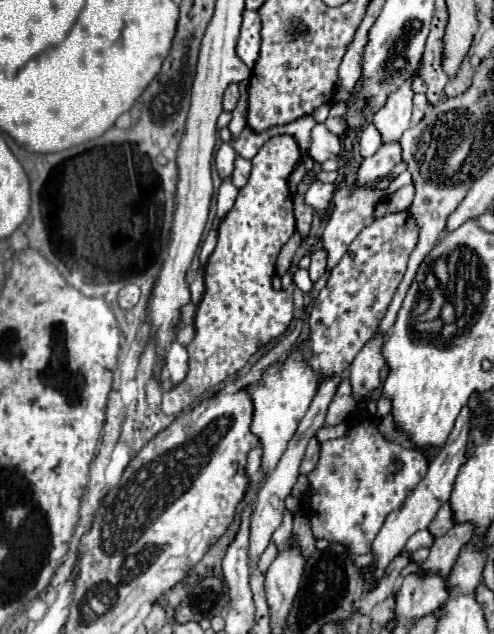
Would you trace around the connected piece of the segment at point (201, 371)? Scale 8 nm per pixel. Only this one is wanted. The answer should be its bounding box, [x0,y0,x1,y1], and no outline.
[161,136,301,416]

